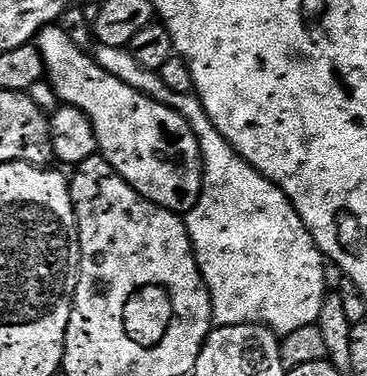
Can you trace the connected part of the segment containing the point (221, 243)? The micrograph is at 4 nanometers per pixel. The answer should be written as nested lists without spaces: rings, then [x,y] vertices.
[[[99,46],[96,51],[93,57],[101,68],[105,68],[105,72],[117,76],[117,80],[129,84],[129,88],[141,92],[157,104],[177,111],[189,124],[189,128],[193,128],[193,136],[197,136],[199,151],[203,157],[203,191],[195,207],[185,216],[185,221],[199,271],[203,273],[207,290],[211,294],[211,317],[214,325],[268,326],[280,336],[297,332],[297,328],[316,325],[321,316],[321,304],[329,293],[328,267],[319,245],[307,231],[307,225],[295,211],[294,204],[264,174],[258,174],[229,145],[225,136],[221,136],[221,132],[217,132],[217,128],[209,120],[209,112],[205,112],[198,96],[171,91],[158,72],[141,68],[141,64],[133,60],[130,49]]]

